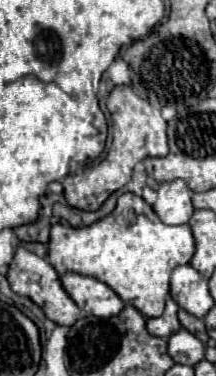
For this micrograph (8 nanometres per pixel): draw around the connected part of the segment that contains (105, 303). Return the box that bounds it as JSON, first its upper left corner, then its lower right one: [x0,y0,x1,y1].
[62,273,124,317]

